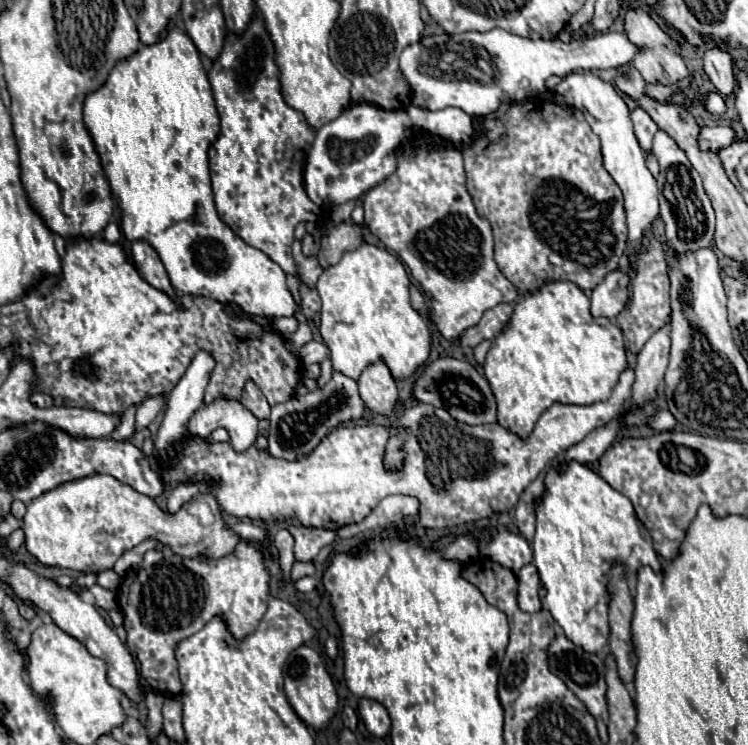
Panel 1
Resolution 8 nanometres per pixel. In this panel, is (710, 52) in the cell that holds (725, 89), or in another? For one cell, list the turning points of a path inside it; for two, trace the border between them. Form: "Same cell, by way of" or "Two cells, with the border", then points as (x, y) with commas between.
Same cell, by way of (723, 73)

